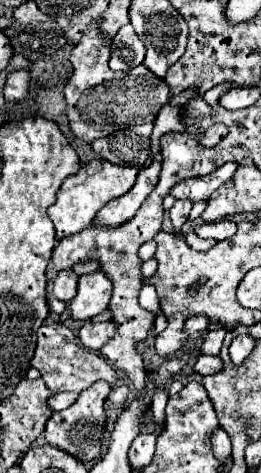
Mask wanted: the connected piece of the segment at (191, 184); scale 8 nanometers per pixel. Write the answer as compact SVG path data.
M226 163L222 165L220 169L212 171L212 175L206 175L206 177L194 177L194 179L184 179L184 181L178 181L174 187L172 187L172 195L176 199L188 199L192 203L196 201L206 201L220 185L224 185L236 171L236 163Z

